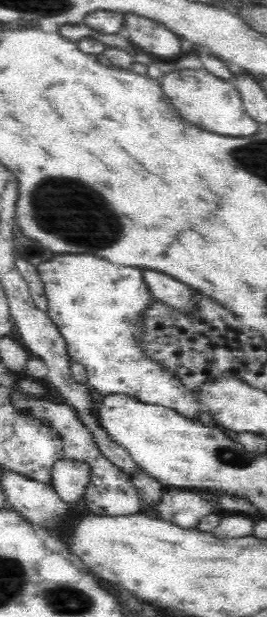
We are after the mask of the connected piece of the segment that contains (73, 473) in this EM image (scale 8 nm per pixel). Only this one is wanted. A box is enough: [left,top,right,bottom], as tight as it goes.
[50,459,93,503]

